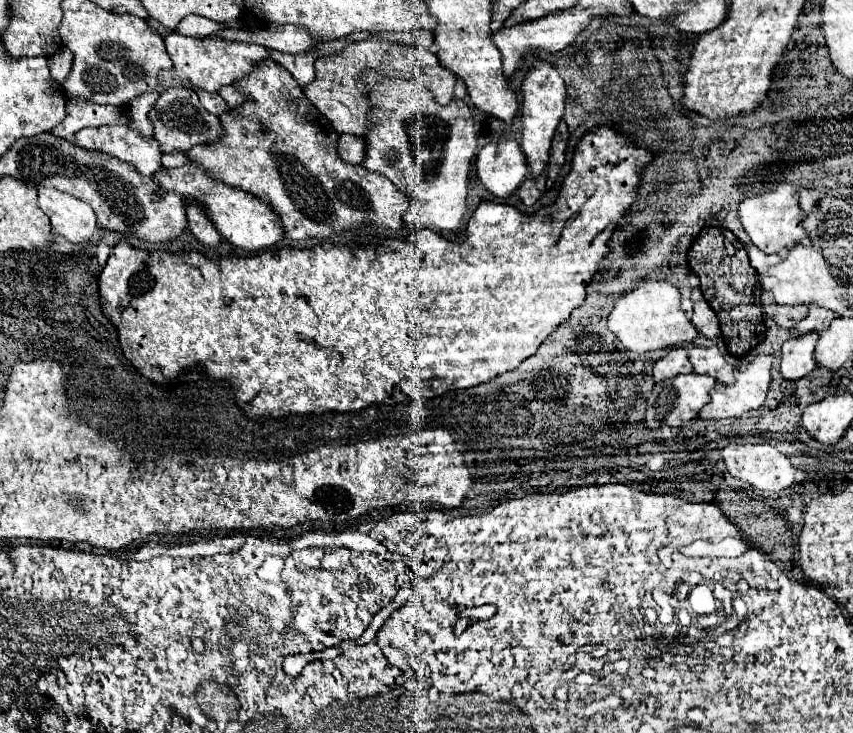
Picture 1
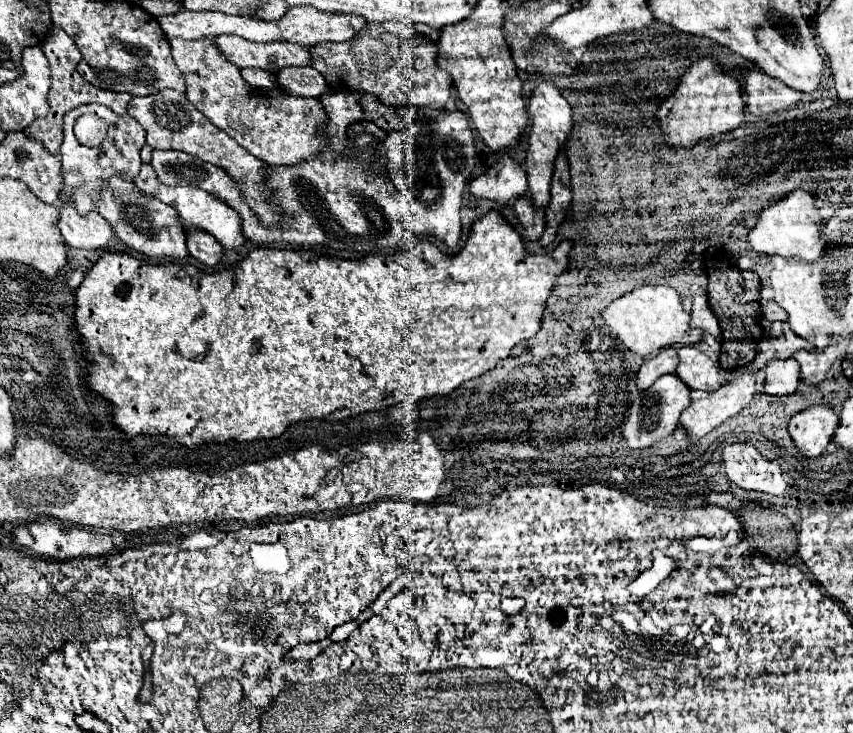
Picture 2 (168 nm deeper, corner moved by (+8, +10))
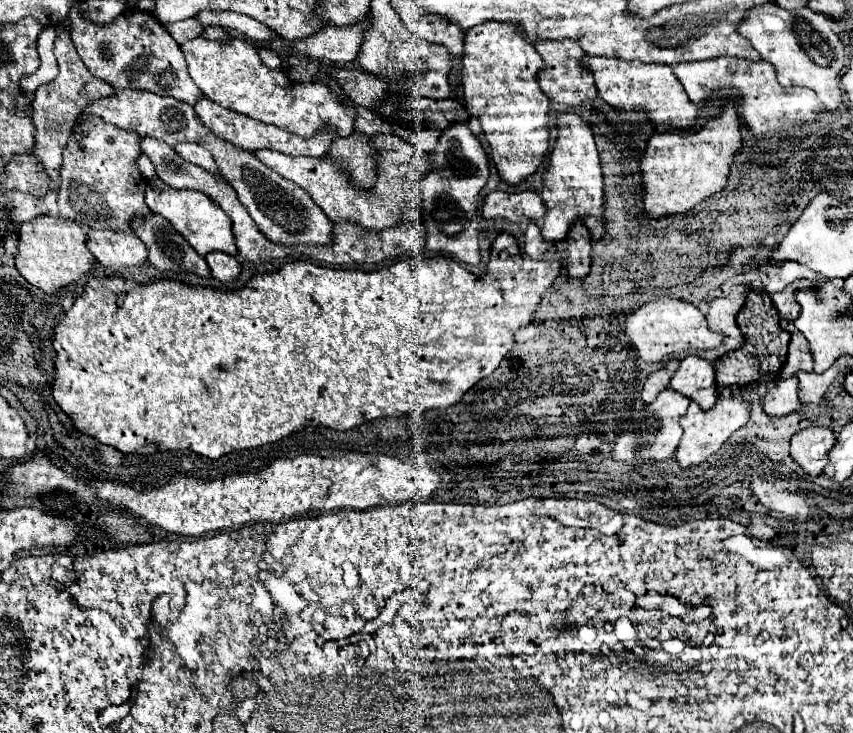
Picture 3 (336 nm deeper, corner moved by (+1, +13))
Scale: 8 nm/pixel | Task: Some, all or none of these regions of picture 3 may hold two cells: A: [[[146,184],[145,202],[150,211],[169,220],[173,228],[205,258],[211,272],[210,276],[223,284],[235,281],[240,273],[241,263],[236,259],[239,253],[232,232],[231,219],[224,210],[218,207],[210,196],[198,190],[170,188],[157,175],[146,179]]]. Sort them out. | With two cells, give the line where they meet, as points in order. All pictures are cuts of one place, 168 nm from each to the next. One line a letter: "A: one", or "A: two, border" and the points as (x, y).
A: two, border (204, 257), (209, 251), (214, 250), (225, 251), (235, 257)

